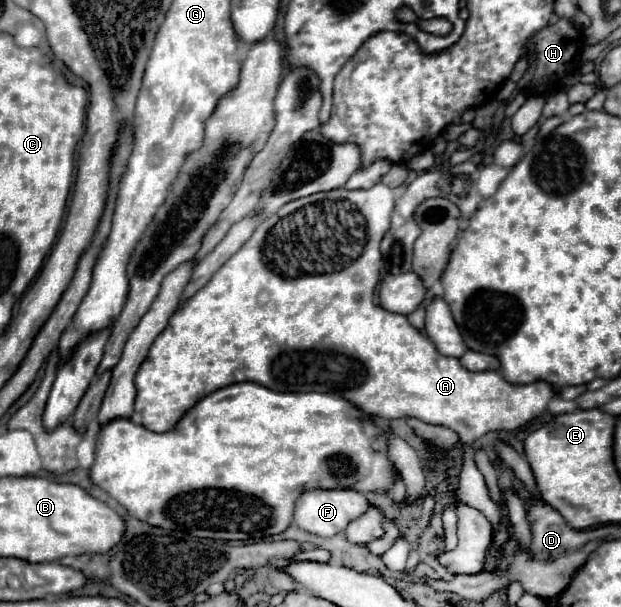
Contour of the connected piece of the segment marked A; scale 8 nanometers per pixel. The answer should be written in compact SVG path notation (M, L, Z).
M377 183L371 189L357 189L357 191L347 191L347 189L333 189L327 193L315 193L303 199L295 199L287 205L283 205L277 213L267 215L259 227L255 229L255 233L251 235L251 239L211 277L211 281L201 287L191 299L187 299L187 303L173 313L173 317L169 319L169 325L165 327L165 331L155 339L155 343L149 349L147 359L141 363L137 377L135 377L135 387L137 387L137 399L135 399L135 411L141 413L141 425L147 427L149 431L169 431L201 397L217 391L219 387L227 387L235 381L255 381L261 383L269 389L275 391L301 391L301 393L311 393L311 391L319 391L319 393L333 393L339 395L343 399L347 399L351 405L355 405L357 409L361 409L365 415L379 415L383 419L397 419L397 417L415 417L423 423L431 423L431 425L443 425L443 427L451 427L455 433L459 433L461 441L465 443L465 465L463 471L459 475L459 489L457 489L457 497L451 505L447 505L443 509L442 523L445 536L446 551L453 550L458 543L457 537L457 515L455 515L455 507L457 503L467 503L469 507L479 509L483 515L487 515L487 519L493 523L493 533L497 533L499 527L499 511L495 507L495 503L489 497L485 479L481 475L481 471L477 469L477 465L473 463L473 437L481 437L489 431L513 431L523 427L525 423L537 419L539 415L543 415L547 411L547 405L553 397L557 397L557 389L547 383L547 381L535 381L529 385L511 385L507 383L497 371L481 371L481 373L473 373L467 371L465 367L461 367L459 359L455 357L445 357L439 355L439 351L435 351L435 345L429 341L427 335L423 335L421 331L413 329L407 321L405 315L397 315L397 313L389 313L383 307L373 303L373 293L377 287L377 279L379 279L379 269L381 269L381 253L379 253L379 243L383 239L383 235L389 229L389 221L391 221L391 211L393 211L393 191L383 185Z

